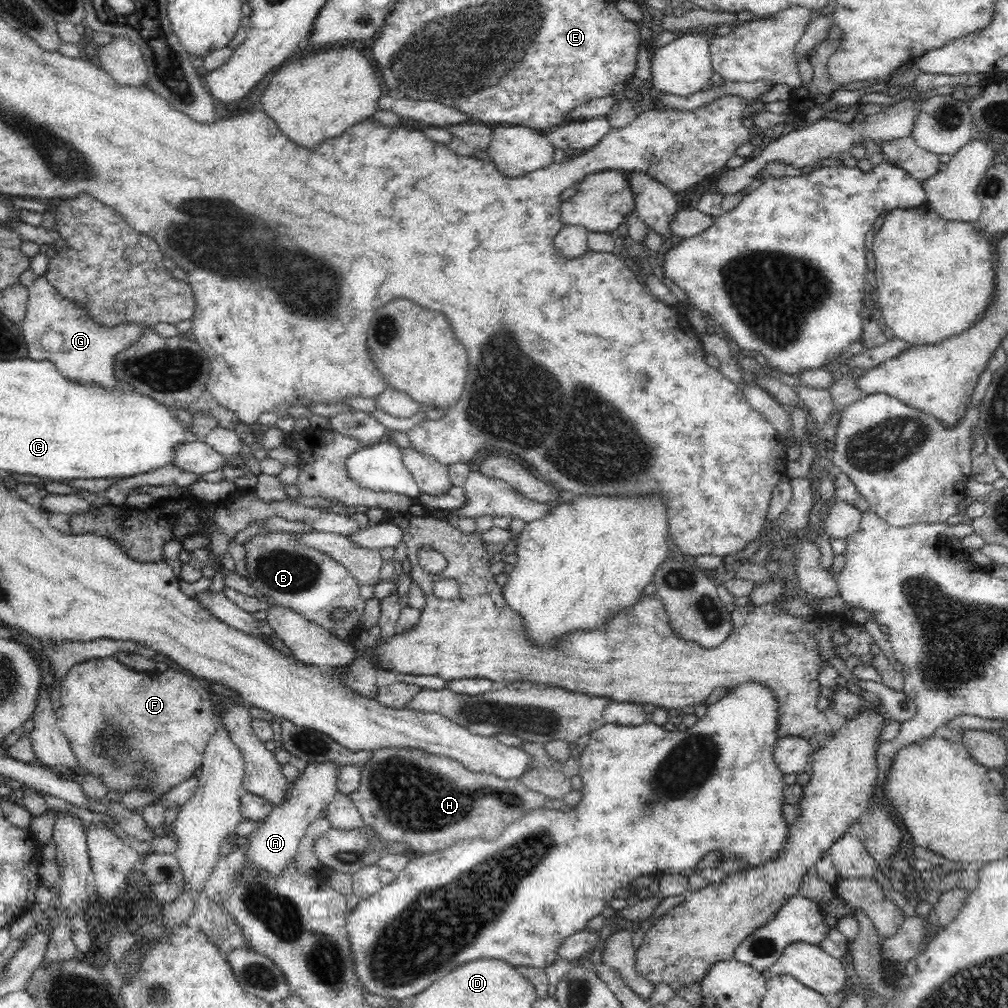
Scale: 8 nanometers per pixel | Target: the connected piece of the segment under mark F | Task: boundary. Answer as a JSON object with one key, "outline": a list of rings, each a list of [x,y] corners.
{"outline":[[[115,655],[108,656],[105,659],[90,659],[84,663],[74,664],[67,672],[64,680],[61,680],[61,701],[60,707],[55,710],[57,725],[62,734],[68,739],[72,753],[76,757],[77,766],[84,775],[94,775],[102,780],[106,785],[107,792],[115,791],[120,794],[126,794],[130,791],[152,791],[156,796],[162,796],[177,784],[184,782],[190,777],[194,777],[196,770],[200,770],[203,762],[203,752],[211,737],[214,736],[216,729],[219,727],[219,721],[215,718],[211,696],[205,682],[198,682],[186,673],[181,673],[176,669],[166,669],[165,671],[150,670],[138,672],[132,670],[129,666],[122,664]]]}

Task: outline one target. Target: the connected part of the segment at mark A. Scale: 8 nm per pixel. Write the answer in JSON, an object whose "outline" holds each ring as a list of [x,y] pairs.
{"outline":[[[310,764],[303,774],[295,779],[285,800],[264,819],[261,826],[250,832],[250,846],[246,856],[262,872],[281,873],[283,866],[289,865],[302,838],[306,836],[308,826],[317,818],[324,816],[327,806],[336,796],[336,780],[339,766],[336,764]]]}

